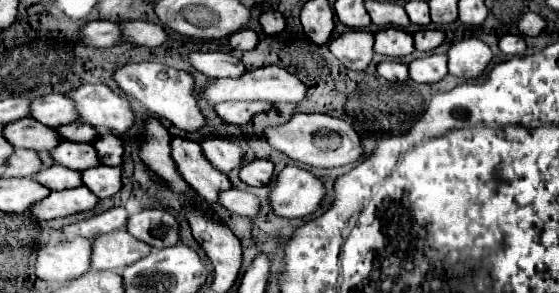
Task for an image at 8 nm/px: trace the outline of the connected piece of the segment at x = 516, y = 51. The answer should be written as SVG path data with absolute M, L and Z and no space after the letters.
M505 34L499 38L499 50L507 56L519 56L525 54L525 40L519 34Z

